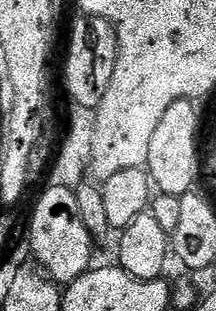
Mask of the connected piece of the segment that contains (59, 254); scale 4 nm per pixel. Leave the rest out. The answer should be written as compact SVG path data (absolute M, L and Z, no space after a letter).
M53 183L47 187L48 190L36 201L36 210L32 213L32 226L28 229L28 241L32 244L33 255L36 256L34 258L35 264L43 269L57 285L66 287L74 279L87 273L93 264L92 247L94 247L94 240L91 232L86 229L86 225L82 221L75 188L56 186Z

